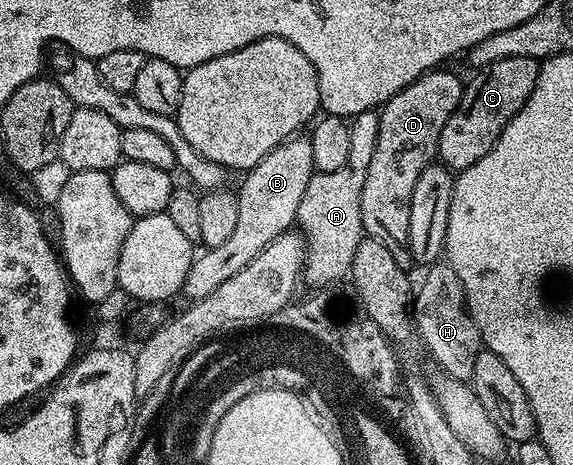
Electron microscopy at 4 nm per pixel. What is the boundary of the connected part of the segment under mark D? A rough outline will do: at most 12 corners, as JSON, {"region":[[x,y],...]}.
{"region":[[428,70],[378,111],[361,188],[366,237],[409,236],[417,176],[464,79]]}

